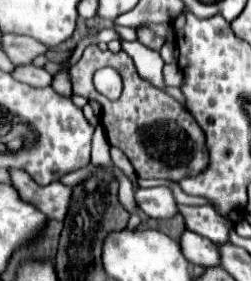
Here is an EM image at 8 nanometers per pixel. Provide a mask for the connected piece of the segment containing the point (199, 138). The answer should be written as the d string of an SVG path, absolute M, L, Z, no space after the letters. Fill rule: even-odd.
M88 45L80 61L74 67L70 67L70 81L74 95L96 99L102 105L100 117L104 123L108 143L124 151L140 179L180 181L184 177L200 175L208 169L210 159L206 149L206 135L196 123L196 119L186 109L182 109L182 105L174 97L166 93L156 93L156 89L144 85L144 81L140 81L140 75L136 73L134 61L124 51L110 53L100 51L96 45ZM100 67L112 67L120 73L124 81L124 91L120 99L110 101L96 91L92 77Z

